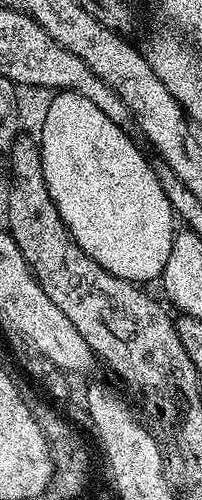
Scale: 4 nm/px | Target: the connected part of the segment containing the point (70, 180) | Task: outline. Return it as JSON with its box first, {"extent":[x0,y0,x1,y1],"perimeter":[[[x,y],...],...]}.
{"extent":[39,90,175,285],"perimeter":[[[64,90],[58,91],[54,96],[57,97],[45,108],[45,121],[41,124],[39,147],[41,150],[43,178],[47,182],[47,190],[51,194],[51,198],[59,210],[59,218],[63,218],[67,230],[75,238],[77,245],[92,260],[99,262],[99,266],[103,266],[103,270],[115,274],[115,278],[131,280],[134,284],[139,285],[144,285],[145,280],[156,281],[160,277],[162,270],[167,266],[167,254],[171,254],[171,246],[175,235],[175,227],[173,228],[175,213],[171,202],[167,202],[167,194],[163,194],[163,186],[159,186],[159,178],[155,178],[155,170],[151,170],[146,153],[141,153],[133,145],[133,140],[129,137],[130,133],[126,129],[119,127],[115,122],[111,122],[111,118],[107,118],[107,114],[103,114],[103,110],[99,110],[99,106],[95,106],[95,102],[91,102],[91,98],[83,98],[81,92],[66,92]]]}

